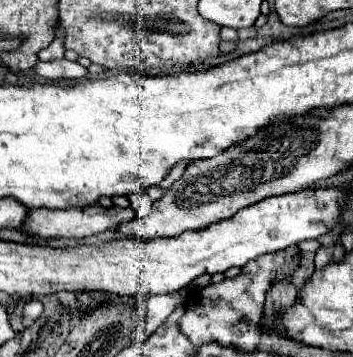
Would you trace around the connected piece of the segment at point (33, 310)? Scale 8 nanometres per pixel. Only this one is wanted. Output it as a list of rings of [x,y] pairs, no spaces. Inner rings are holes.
[[[28,300],[28,302],[24,304],[24,316],[26,316],[26,318],[36,320],[40,314],[42,314],[42,302],[40,302],[40,300]]]

